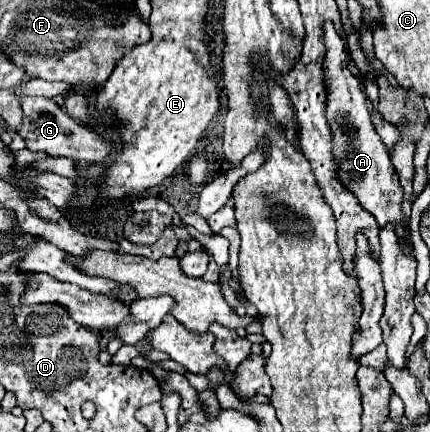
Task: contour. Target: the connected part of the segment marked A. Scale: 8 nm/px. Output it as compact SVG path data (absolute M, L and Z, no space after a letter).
M333 24L325 26L325 44L327 44L327 56L325 56L325 86L327 86L327 122L333 130L333 154L339 162L339 176L345 188L349 188L359 204L369 210L375 218L379 228L385 228L387 224L395 224L395 232L399 232L399 244L403 244L403 252L409 252L413 248L411 234L407 224L403 224L403 188L399 188L399 180L395 176L395 170L391 168L389 152L383 146L381 138L377 136L369 112L365 106L363 86L365 80L373 80L371 74L363 74L363 80L357 80L349 70L347 62L351 56L343 50L341 38L335 32Z

